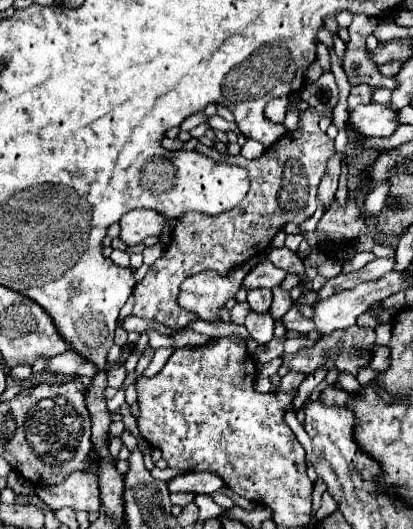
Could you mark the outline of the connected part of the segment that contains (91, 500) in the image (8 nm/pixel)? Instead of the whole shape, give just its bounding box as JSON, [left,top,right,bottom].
[37,449,101,512]

